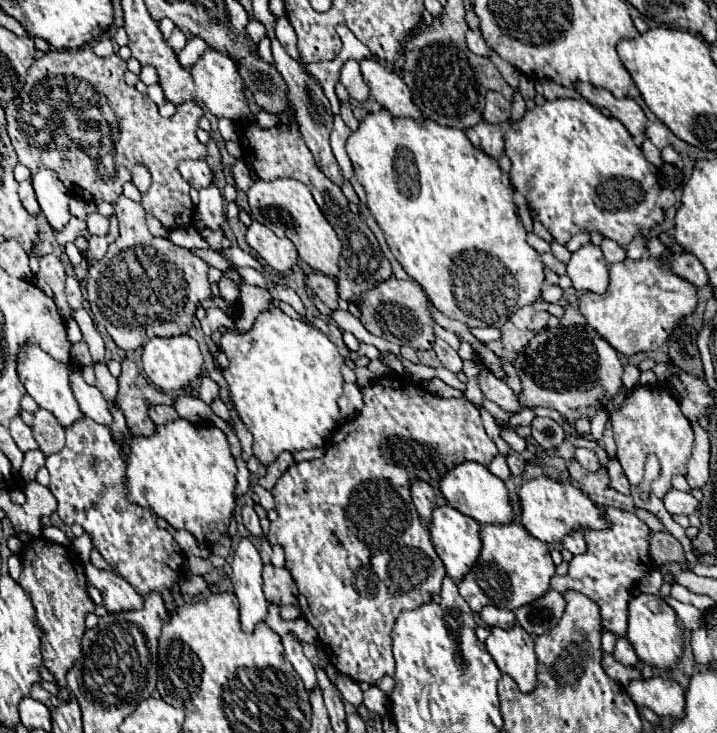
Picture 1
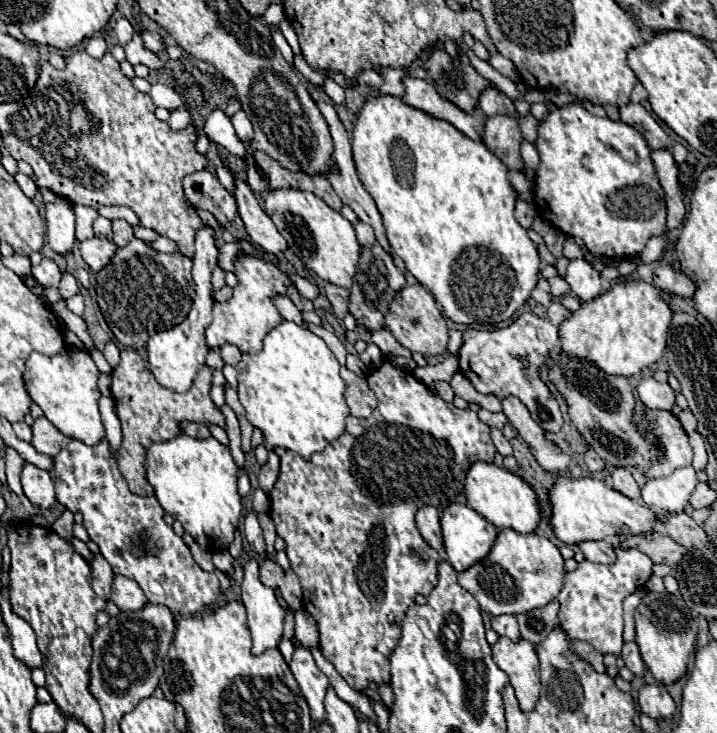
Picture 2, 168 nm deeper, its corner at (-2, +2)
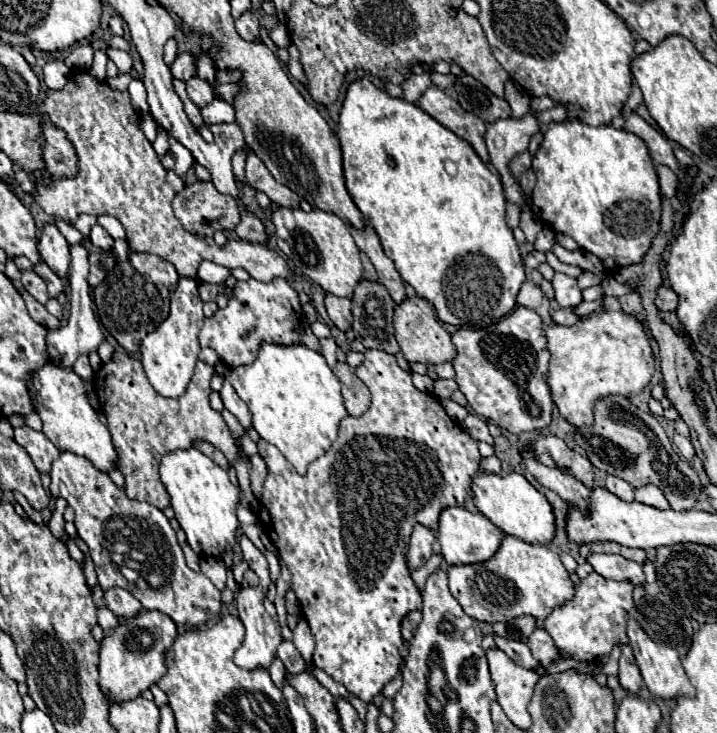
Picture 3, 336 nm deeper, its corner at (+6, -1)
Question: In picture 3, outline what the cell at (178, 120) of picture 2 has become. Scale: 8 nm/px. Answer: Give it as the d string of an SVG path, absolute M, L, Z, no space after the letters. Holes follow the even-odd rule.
M160 127L160 129L158 129L158 137L156 137L156 141L154 141L154 151L156 151L158 157L162 159L162 157L168 153L168 149L170 149L170 145L168 145L168 133Z

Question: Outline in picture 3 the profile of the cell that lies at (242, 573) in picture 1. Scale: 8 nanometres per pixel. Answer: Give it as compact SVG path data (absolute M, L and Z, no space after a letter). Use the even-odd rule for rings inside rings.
M246 585L236 595L236 607L238 607L240 621L246 627L246 639L244 639L242 647L236 651L236 655L234 655L234 663L238 667L244 667L244 669L254 669L258 665L270 667L272 659L276 657L276 649L278 649L280 641L282 641L274 603L266 597L266 593L262 589L252 589L252 587Z

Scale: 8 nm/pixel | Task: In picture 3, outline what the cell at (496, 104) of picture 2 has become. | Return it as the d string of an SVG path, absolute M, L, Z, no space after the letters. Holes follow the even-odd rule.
M462 73L456 79L454 89L458 93L460 107L464 111L474 113L484 123L494 123L498 119L512 117L512 109L504 99L496 97L494 93L490 93L482 83L478 83L474 77L470 77L466 73Z

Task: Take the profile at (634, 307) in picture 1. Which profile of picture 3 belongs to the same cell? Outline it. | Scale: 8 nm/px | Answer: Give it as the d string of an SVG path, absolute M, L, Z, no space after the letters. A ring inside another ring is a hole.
M602 311L582 315L576 325L546 327L550 365L548 385L560 415L574 427L592 423L596 399L606 395L630 397L640 393L654 373L654 353L650 337L636 315L622 311Z

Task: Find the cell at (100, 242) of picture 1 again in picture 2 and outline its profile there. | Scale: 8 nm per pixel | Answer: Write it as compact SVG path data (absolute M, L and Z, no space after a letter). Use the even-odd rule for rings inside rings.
M90 238L78 244L80 254L84 258L84 262L90 266L92 272L100 272L114 256L116 252L116 244L108 242L108 240L100 240L100 238Z

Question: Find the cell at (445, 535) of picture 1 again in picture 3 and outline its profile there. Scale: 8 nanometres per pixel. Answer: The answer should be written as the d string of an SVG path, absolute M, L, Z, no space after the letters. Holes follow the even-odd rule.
M446 507L440 513L438 543L440 543L440 553L448 565L466 565L466 563L488 561L500 547L500 541L502 541L502 531L498 527L494 527L480 513L472 513L462 507Z

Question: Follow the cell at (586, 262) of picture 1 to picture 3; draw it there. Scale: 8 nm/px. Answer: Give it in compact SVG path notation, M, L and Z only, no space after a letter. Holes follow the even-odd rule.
M556 273L552 279L554 291L556 291L556 301L560 307L578 307L582 303L582 289L578 287L578 281L574 277L568 277L564 273Z

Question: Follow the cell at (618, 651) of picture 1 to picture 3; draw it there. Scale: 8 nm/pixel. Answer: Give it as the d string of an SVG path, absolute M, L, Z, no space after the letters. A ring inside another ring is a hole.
M622 645L622 655L620 655L620 673L618 673L620 685L630 691L630 693L638 693L642 687L642 675L634 663L634 655L630 645Z

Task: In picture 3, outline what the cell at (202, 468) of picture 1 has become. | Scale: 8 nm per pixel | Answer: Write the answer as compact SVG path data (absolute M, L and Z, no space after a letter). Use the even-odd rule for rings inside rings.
M178 449L160 459L160 481L170 495L174 517L188 537L190 547L200 557L222 557L224 551L234 549L238 543L236 505L240 491L232 485L228 473L220 469L210 457L198 449Z

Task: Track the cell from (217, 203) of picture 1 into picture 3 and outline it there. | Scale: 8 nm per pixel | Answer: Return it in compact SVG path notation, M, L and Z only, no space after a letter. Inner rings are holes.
M182 277L176 291L172 293L168 319L156 331L148 333L140 345L146 377L162 397L180 397L186 391L186 385L190 383L194 365L198 361L198 353L200 353L198 333L200 333L200 325L204 325L204 313L202 313L204 303L200 301L196 289L198 289L196 279Z

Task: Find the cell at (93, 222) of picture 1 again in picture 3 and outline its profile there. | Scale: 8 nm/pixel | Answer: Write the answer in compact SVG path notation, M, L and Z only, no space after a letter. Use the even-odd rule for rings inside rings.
M94 225L92 227L92 231L90 231L90 241L92 241L92 245L94 247L98 247L98 249L102 249L102 251L108 251L108 249L112 249L112 243L114 243L114 239L108 235L108 231L102 227L102 225Z

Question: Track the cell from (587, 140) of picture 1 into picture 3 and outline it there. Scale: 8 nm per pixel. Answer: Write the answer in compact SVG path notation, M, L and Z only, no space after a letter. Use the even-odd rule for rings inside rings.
M580 119L550 123L540 149L532 157L532 169L536 173L532 211L536 217L540 217L542 223L552 227L556 233L572 237L580 249L600 257L606 269L612 273L644 259L652 237L658 233L662 195L646 143L638 135L624 129L614 129L612 125L592 127Z

